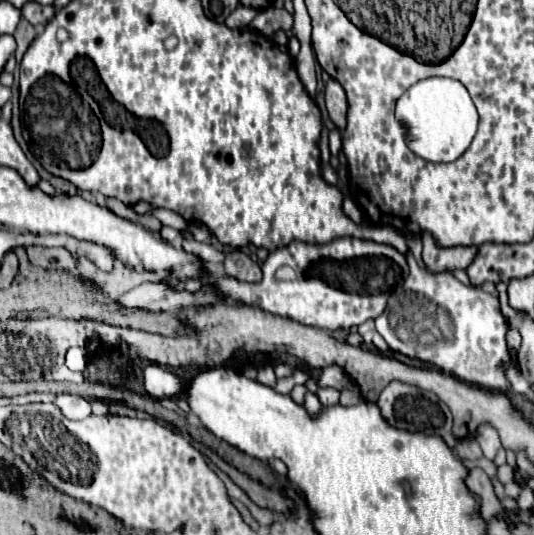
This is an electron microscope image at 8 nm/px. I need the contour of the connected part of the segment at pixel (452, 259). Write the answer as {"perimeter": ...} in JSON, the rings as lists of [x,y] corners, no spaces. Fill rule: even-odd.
{"perimeter":[[[423,233],[423,261],[427,263],[427,267],[435,273],[435,271],[443,271],[443,269],[465,269],[475,253],[477,247],[469,245],[469,247],[441,247],[437,245],[437,241],[431,237],[431,233]]]}

